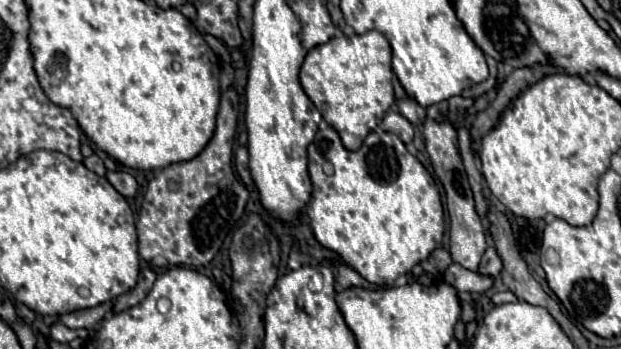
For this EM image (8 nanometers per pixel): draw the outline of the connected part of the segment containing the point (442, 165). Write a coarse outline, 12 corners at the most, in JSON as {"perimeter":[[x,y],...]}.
{"perimeter":[[446,103],[426,109],[426,151],[446,191],[450,255],[476,271],[482,219]]}

